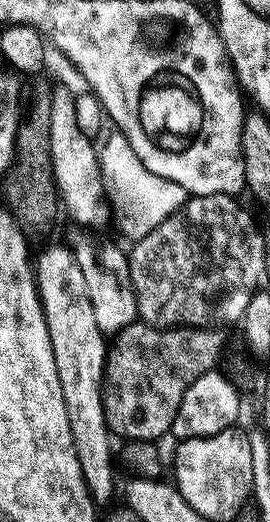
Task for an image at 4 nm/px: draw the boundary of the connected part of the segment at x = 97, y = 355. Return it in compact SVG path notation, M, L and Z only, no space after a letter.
M69 245L50 246L36 254L36 281L82 481L91 499L101 504L114 494L114 458L110 455L112 431L106 425L106 409L102 407L107 339L100 328L96 328L88 284L84 284L84 272L80 272L80 264Z

